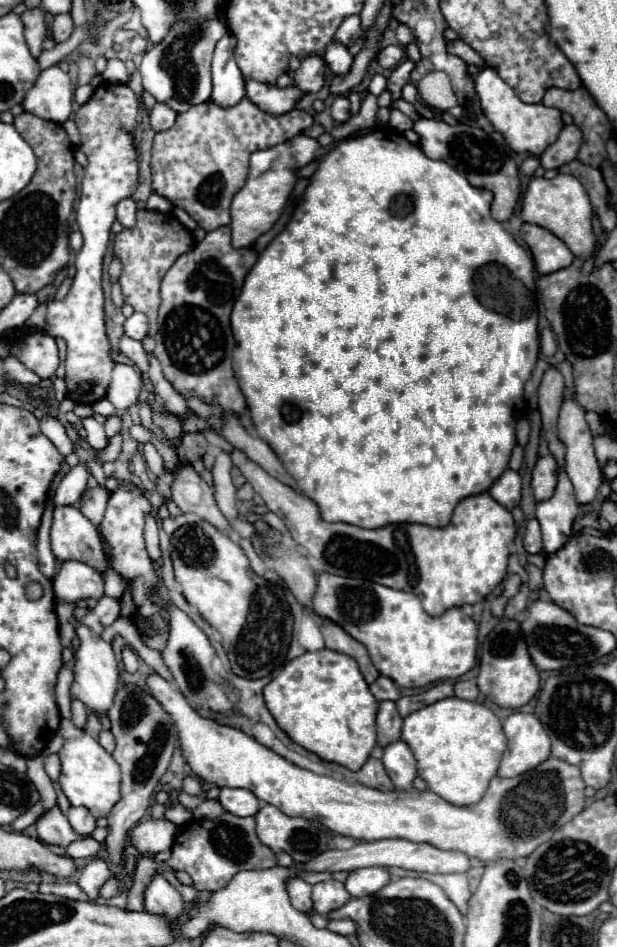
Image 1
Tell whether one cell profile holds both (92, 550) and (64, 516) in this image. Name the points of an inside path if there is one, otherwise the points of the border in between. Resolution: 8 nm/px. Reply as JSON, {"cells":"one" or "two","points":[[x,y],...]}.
{"cells":"one","points":[[85,530]]}

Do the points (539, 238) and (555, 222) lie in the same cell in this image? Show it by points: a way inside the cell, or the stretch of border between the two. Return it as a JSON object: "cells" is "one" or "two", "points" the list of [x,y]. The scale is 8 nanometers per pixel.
{"cells":"two","points":[[524,223],[536,224],[536,226],[550,230],[552,234],[555,234],[568,246],[575,257]]}

